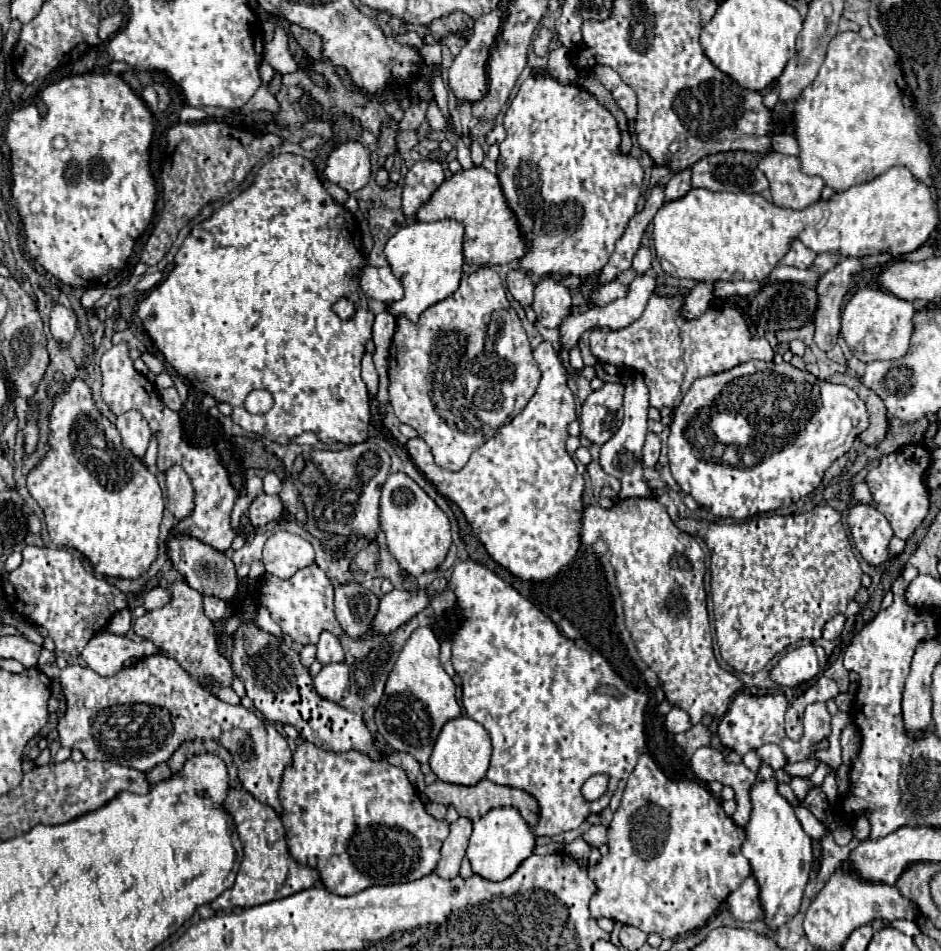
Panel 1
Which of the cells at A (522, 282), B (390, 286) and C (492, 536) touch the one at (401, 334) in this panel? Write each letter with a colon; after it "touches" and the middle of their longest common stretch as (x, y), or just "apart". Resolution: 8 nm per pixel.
A: touches (505, 286)
B: apart
C: touches (496, 429)

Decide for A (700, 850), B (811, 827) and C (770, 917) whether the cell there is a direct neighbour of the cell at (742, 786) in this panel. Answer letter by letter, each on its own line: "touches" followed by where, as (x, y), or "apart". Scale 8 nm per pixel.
A: touches (735, 823)
B: apart
C: touches (751, 802)

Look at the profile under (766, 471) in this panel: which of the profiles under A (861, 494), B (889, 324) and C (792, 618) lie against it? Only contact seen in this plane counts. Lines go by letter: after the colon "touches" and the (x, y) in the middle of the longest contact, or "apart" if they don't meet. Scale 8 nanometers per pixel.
A: apart
B: apart
C: touches (744, 520)

